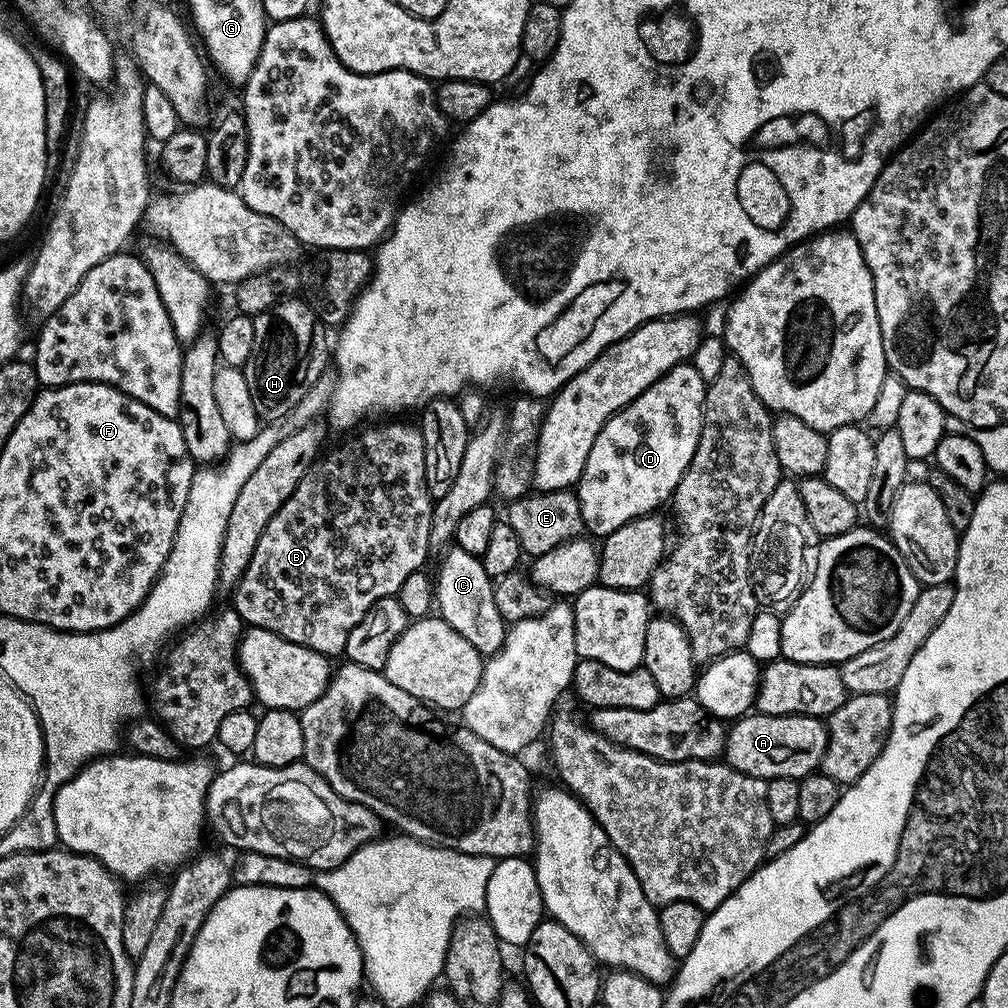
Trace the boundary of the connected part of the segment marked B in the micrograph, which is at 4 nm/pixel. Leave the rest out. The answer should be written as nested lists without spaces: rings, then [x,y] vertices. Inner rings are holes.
[[[396,418],[393,424],[372,424],[369,428],[361,427],[353,431],[349,440],[341,442],[337,448],[332,448],[323,453],[316,463],[309,468],[308,473],[298,482],[294,494],[286,498],[286,502],[270,518],[270,526],[262,530],[262,538],[258,538],[258,546],[254,546],[254,558],[246,566],[246,572],[242,574],[240,581],[234,589],[234,607],[238,615],[243,618],[245,625],[270,630],[298,646],[306,646],[310,650],[318,650],[318,654],[329,658],[339,657],[346,646],[346,638],[358,622],[378,602],[387,596],[396,596],[399,593],[402,582],[410,578],[410,574],[421,571],[425,567],[424,559],[430,556],[428,543],[430,542],[430,522],[432,521],[432,506],[434,497],[428,492],[426,486],[426,450],[424,439],[419,427],[415,423],[403,424],[403,419]]]

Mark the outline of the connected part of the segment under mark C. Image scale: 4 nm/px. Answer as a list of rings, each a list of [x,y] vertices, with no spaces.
[[[452,546],[439,557],[440,569],[434,572],[434,604],[439,619],[448,623],[474,650],[487,658],[504,644],[506,621],[498,614],[498,602],[494,602],[494,580],[486,574],[479,556],[466,554],[466,550]]]

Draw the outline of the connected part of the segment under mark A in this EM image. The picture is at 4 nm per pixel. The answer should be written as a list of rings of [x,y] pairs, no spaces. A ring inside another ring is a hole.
[[[745,714],[727,729],[723,759],[731,768],[760,780],[788,778],[799,781],[817,771],[826,754],[828,725],[818,716]]]

